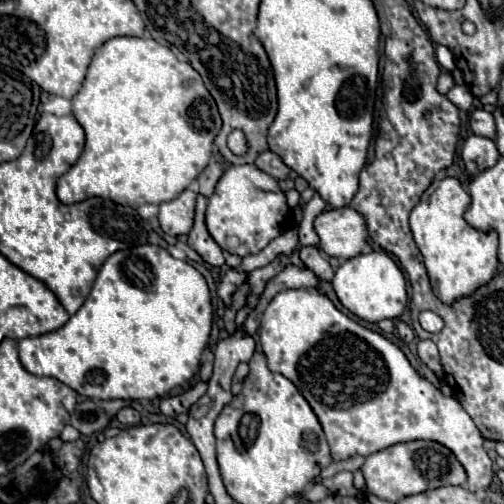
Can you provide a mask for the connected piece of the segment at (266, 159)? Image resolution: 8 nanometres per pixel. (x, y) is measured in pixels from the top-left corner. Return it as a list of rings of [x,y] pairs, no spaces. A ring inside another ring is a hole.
[[[271,150],[259,154],[257,160],[255,160],[255,166],[257,166],[259,170],[267,172],[269,176],[277,178],[277,180],[285,180],[287,174],[289,174],[289,168],[287,168],[287,166],[281,162],[281,158],[279,158],[277,154],[273,154]]]

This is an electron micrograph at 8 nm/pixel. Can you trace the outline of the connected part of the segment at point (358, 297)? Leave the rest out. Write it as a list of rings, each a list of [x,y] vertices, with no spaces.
[[[385,252],[361,254],[351,260],[345,260],[331,280],[333,290],[339,302],[355,316],[365,322],[381,322],[385,318],[401,318],[407,308],[407,282],[399,266]]]

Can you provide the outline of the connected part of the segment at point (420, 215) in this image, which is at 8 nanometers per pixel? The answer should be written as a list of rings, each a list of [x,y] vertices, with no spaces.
[[[453,176],[435,178],[423,192],[419,204],[411,210],[409,224],[413,240],[423,254],[423,262],[435,296],[451,304],[461,296],[471,294],[481,284],[487,284],[497,270],[497,232],[473,230],[463,218],[469,208],[469,192]]]

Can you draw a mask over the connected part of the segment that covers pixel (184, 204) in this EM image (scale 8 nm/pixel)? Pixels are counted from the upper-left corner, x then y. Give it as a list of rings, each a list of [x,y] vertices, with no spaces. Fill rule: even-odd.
[[[185,190],[175,200],[163,202],[159,206],[159,224],[165,234],[169,236],[189,234],[195,216],[195,196],[197,196],[195,192]]]

